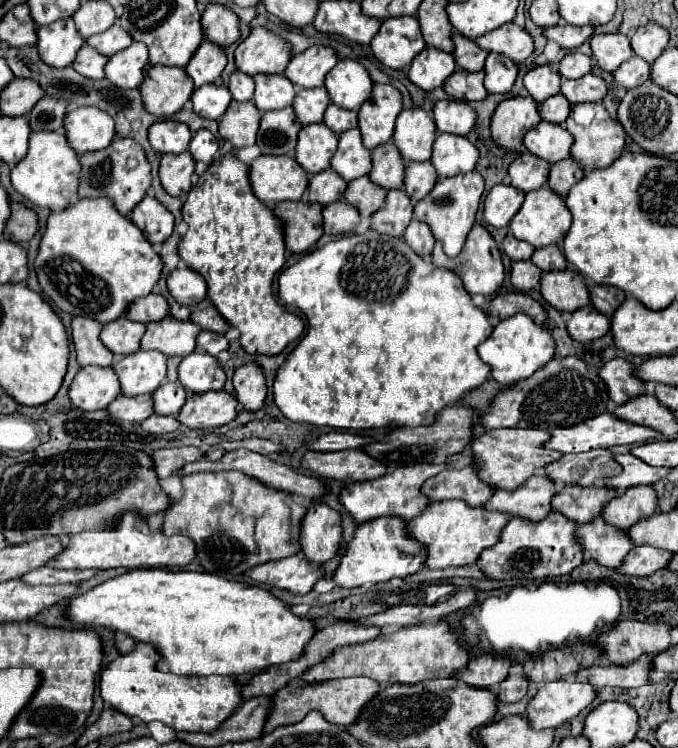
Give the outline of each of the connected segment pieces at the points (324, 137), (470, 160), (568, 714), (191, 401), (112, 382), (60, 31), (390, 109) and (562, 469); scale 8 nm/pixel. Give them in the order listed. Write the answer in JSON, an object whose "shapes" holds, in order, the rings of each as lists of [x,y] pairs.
{"shapes":[[[[312,123],[302,127],[298,145],[296,145],[296,161],[308,175],[316,175],[330,167],[330,159],[336,153],[338,135],[332,133],[324,123]]],[[[438,133],[432,153],[432,165],[438,177],[452,177],[458,173],[468,173],[476,167],[480,151],[466,137],[454,133]]],[[[552,681],[544,683],[526,705],[526,721],[532,729],[556,729],[568,719],[574,719],[596,697],[590,683]]],[[[206,391],[190,395],[182,407],[178,421],[190,429],[222,427],[230,423],[238,413],[238,401],[228,391]]],[[[82,367],[68,395],[84,411],[106,409],[120,395],[120,381],[112,367]]],[[[60,19],[38,29],[38,53],[50,67],[68,67],[74,63],[84,39],[76,31],[72,19]]],[[[376,83],[372,89],[372,97],[364,101],[358,113],[358,127],[368,149],[374,149],[392,139],[394,121],[400,111],[402,111],[400,91],[392,85]]],[[[592,449],[588,453],[562,455],[544,467],[544,475],[556,485],[582,485],[590,487],[604,477],[620,473],[620,465],[614,461],[608,449]]]]}

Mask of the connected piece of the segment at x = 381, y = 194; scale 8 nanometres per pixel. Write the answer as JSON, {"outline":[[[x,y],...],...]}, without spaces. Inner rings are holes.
{"outline":[[[360,177],[348,183],[348,189],[344,193],[346,201],[358,209],[359,215],[372,215],[376,213],[386,199],[386,189],[380,185],[374,185],[370,177]]]}

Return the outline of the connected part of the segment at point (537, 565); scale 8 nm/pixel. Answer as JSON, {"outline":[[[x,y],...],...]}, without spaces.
{"outline":[[[552,511],[540,523],[524,521],[514,517],[500,533],[500,541],[492,545],[492,549],[484,549],[480,553],[480,561],[476,561],[478,569],[492,581],[510,581],[510,579],[546,579],[568,575],[572,569],[582,565],[582,549],[574,537],[576,525],[568,521],[562,513]]]}

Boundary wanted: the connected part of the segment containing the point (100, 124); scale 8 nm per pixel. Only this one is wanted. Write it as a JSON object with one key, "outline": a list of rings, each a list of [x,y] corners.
{"outline":[[[78,107],[64,119],[66,139],[78,155],[106,149],[116,137],[114,121],[108,113],[96,107]]]}

